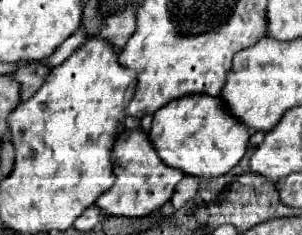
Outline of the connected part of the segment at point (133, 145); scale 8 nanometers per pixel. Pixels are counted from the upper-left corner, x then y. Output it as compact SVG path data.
M142 128L120 132L114 144L112 160L118 176L116 184L96 200L96 206L100 206L106 214L114 216L146 216L154 212L172 198L178 182L184 176L184 172L166 166L160 156L156 156L156 148L152 146L148 132L144 132Z

